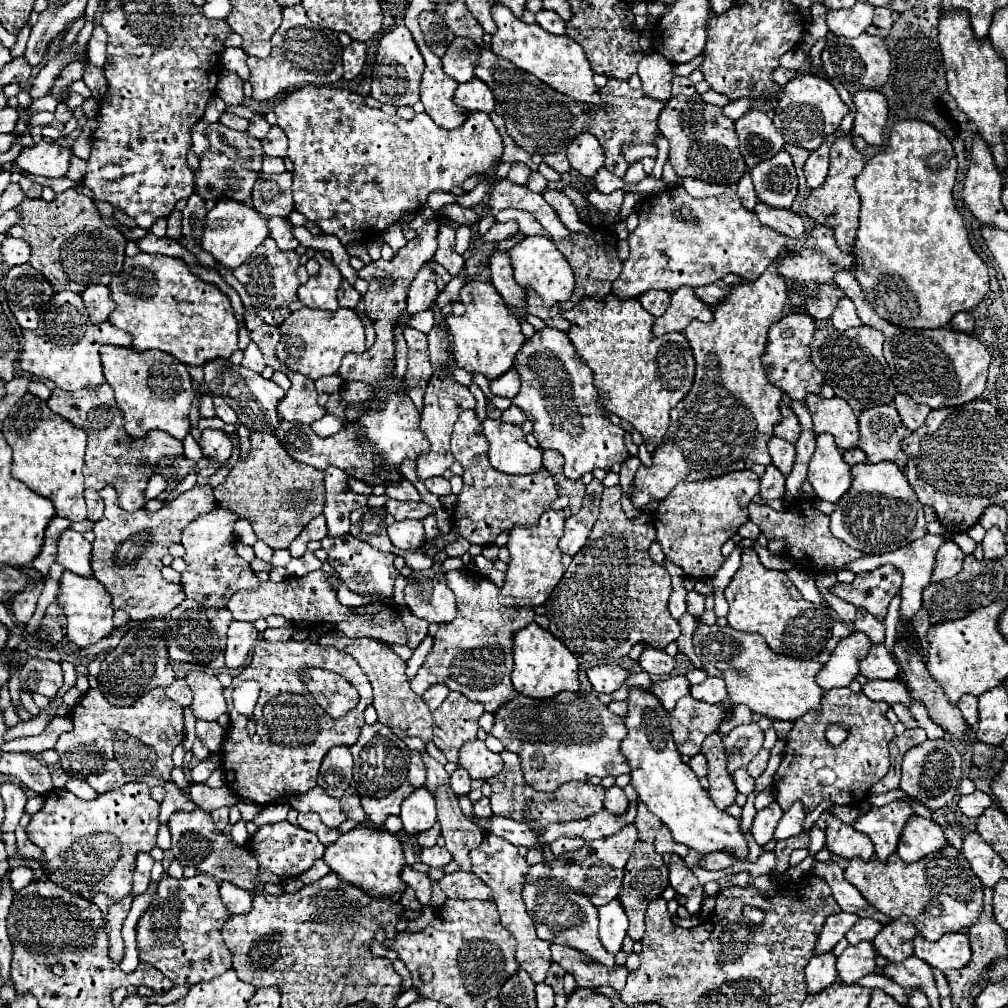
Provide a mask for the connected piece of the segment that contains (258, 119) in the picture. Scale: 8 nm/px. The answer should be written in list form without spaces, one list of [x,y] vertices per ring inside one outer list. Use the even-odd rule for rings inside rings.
[[[255,115],[255,117],[251,119],[251,125],[249,125],[247,131],[249,131],[253,137],[263,139],[263,137],[269,133],[269,129],[271,129],[271,125],[267,123],[267,119],[261,117],[261,115]]]

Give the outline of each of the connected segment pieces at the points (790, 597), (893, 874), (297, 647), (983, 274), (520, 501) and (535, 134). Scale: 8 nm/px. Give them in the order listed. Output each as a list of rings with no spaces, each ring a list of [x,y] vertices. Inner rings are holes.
[[[743,549],[741,567],[725,589],[725,599],[729,603],[729,625],[737,631],[763,635],[775,653],[797,659],[815,659],[825,651],[833,627],[831,609],[805,601],[791,581],[781,581],[781,571],[765,569],[753,549]]]
[[[951,845],[929,853],[917,863],[903,863],[897,853],[893,853],[887,863],[881,863],[875,855],[869,861],[851,859],[845,869],[845,879],[881,913],[893,919],[901,915],[909,917],[909,921],[913,921],[919,933],[929,941],[937,941],[945,933],[957,933],[973,925],[983,911],[983,885],[965,857],[961,857],[961,853]]]
[[[259,639],[253,649],[253,659],[249,667],[245,667],[237,677],[233,677],[231,687],[225,689],[225,701],[231,719],[231,727],[221,747],[227,787],[231,787],[241,799],[249,799],[259,805],[269,805],[281,797],[289,797],[313,789],[317,785],[317,773],[325,753],[333,745],[351,747],[357,743],[361,727],[365,725],[363,711],[365,707],[371,705],[371,699],[373,693],[371,693],[369,679],[355,663],[355,659],[349,657],[347,653],[333,647],[313,645],[311,641],[289,639],[285,643],[269,643],[265,639]],[[303,665],[335,671],[341,677],[345,677],[349,683],[353,683],[361,695],[357,707],[353,707],[347,713],[347,717],[339,717],[339,719],[329,717],[319,705],[313,703],[313,699],[309,697],[311,693],[305,689],[303,681],[299,681],[301,677],[299,669]],[[247,679],[253,679],[261,685],[259,701],[253,713],[253,719],[257,723],[255,735],[249,735],[245,731],[247,717],[239,715],[231,701],[233,689]]]
[[[901,121],[895,123],[889,139],[887,139],[887,147],[885,151],[877,153],[875,157],[871,157],[865,163],[865,169],[861,175],[855,177],[855,187],[859,191],[861,197],[861,215],[859,215],[859,229],[857,229],[857,239],[855,239],[855,247],[853,247],[853,255],[855,255],[855,277],[859,281],[859,285],[863,287],[865,295],[869,301],[875,303],[877,313],[887,319],[889,323],[897,325],[897,327],[909,327],[909,329],[937,329],[937,327],[945,327],[955,313],[959,311],[971,311],[977,303],[981,303],[981,299],[985,297],[985,293],[989,291],[989,275],[987,275],[987,265],[979,259],[979,255],[971,249],[969,239],[967,239],[967,229],[963,225],[963,217],[959,215],[955,201],[953,201],[953,185],[955,185],[955,173],[957,173],[957,161],[955,161],[955,151],[953,145],[949,143],[949,139],[945,135],[941,135],[933,125],[925,123],[925,121]]]
[[[463,411],[455,423],[453,435],[451,435],[451,451],[455,455],[455,459],[463,465],[465,473],[463,473],[463,491],[459,495],[457,507],[455,507],[455,515],[453,515],[453,529],[447,535],[439,535],[433,543],[435,549],[443,549],[451,539],[455,537],[465,537],[469,543],[475,545],[491,545],[495,543],[497,535],[505,529],[513,529],[513,527],[531,527],[537,525],[539,517],[543,515],[543,511],[547,511],[551,507],[551,503],[557,499],[557,489],[553,483],[553,477],[549,473],[545,473],[547,469],[541,469],[533,475],[521,475],[521,477],[509,477],[505,473],[497,473],[491,465],[489,459],[485,457],[487,453],[487,445],[485,445],[485,435],[481,433],[481,423],[475,417],[475,411]]]
[[[481,47],[479,63],[475,65],[475,77],[487,83],[487,87],[495,95],[495,113],[501,115],[507,123],[507,133],[513,141],[529,153],[541,153],[543,161],[553,167],[557,173],[567,173],[571,169],[565,149],[579,133],[593,133],[601,147],[605,149],[605,168],[617,177],[623,177],[629,163],[621,155],[621,145],[625,143],[655,143],[657,133],[657,117],[665,103],[653,101],[645,95],[642,89],[632,89],[626,81],[611,78],[614,91],[599,95],[605,107],[593,107],[587,103],[579,103],[553,91],[549,85],[539,81],[537,77],[517,69],[511,61],[497,57],[489,47]]]

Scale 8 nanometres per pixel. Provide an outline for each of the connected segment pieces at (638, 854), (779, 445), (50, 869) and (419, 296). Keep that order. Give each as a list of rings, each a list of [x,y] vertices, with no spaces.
[[[639,803],[639,809],[637,809],[637,819],[635,819],[635,827],[639,831],[639,841],[625,865],[625,877],[623,877],[623,887],[617,895],[617,901],[621,901],[625,913],[627,913],[627,919],[629,919],[629,929],[627,929],[627,935],[633,939],[633,941],[641,941],[643,933],[645,933],[645,911],[647,911],[647,905],[649,901],[661,897],[661,893],[669,887],[669,877],[667,877],[667,865],[663,863],[663,857],[655,853],[655,847],[653,847],[653,837],[657,833],[657,829],[661,827],[663,823],[657,821],[657,817],[653,813],[649,813],[649,809],[645,809],[643,803]]]
[[[773,437],[767,447],[769,447],[771,463],[787,477],[793,469],[793,463],[795,463],[795,447],[789,441],[777,439],[777,437]]]
[[[127,783],[121,789],[97,795],[91,801],[83,801],[65,789],[51,789],[45,797],[41,811],[37,811],[31,817],[27,825],[27,837],[43,851],[43,871],[49,877],[49,881],[81,897],[85,897],[87,893],[105,893],[113,901],[121,901],[131,893],[137,855],[149,853],[153,847],[157,847],[157,817],[159,803],[149,795],[149,787],[145,783]]]
[[[429,261],[419,269],[417,277],[411,283],[409,289],[409,297],[407,297],[407,309],[403,313],[403,317],[397,323],[407,321],[411,315],[419,313],[419,311],[427,311],[433,303],[433,299],[437,297],[437,285],[435,285],[435,271],[429,267]]]

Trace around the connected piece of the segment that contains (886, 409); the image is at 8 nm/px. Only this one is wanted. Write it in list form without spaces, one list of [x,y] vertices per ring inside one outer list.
[[[881,405],[865,409],[859,415],[859,443],[867,455],[867,463],[893,461],[899,469],[905,469],[907,455],[901,449],[901,441],[913,431],[905,429],[901,417],[893,405]]]

